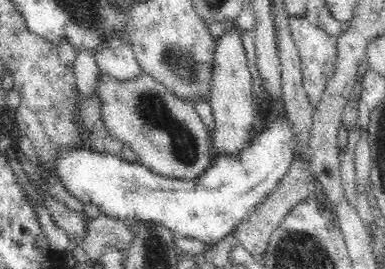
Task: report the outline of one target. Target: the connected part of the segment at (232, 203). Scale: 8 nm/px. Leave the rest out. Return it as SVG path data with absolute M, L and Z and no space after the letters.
M279 113L263 133L257 133L251 141L237 151L237 154L217 155L212 167L204 173L196 183L187 180L171 180L145 167L139 161L128 162L120 157L99 153L83 147L65 146L53 153L52 175L65 187L67 193L80 200L83 205L93 203L100 211L131 223L133 221L152 221L168 227L177 237L198 239L205 244L217 243L225 235L248 220L256 209L276 191L284 175L292 167L301 147L301 139L297 138L295 122L289 118L289 113Z

